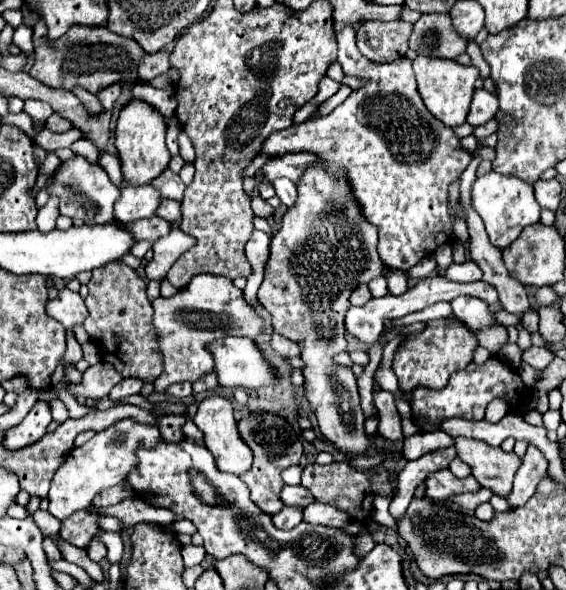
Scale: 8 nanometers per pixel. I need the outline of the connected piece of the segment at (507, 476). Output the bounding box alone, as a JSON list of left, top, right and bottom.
[454,437,522,497]

